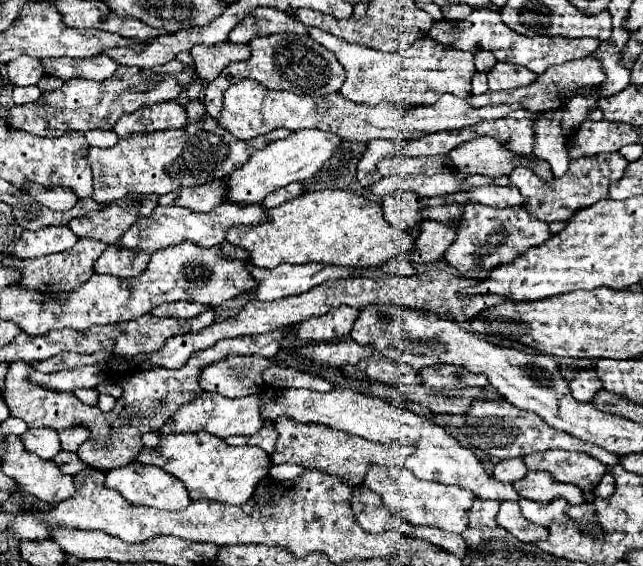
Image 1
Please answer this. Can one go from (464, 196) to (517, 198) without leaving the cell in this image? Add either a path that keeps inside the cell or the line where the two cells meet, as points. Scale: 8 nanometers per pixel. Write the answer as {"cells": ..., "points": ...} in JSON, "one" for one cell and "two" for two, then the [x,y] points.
{"cells":"one","points":[[491,196]]}

